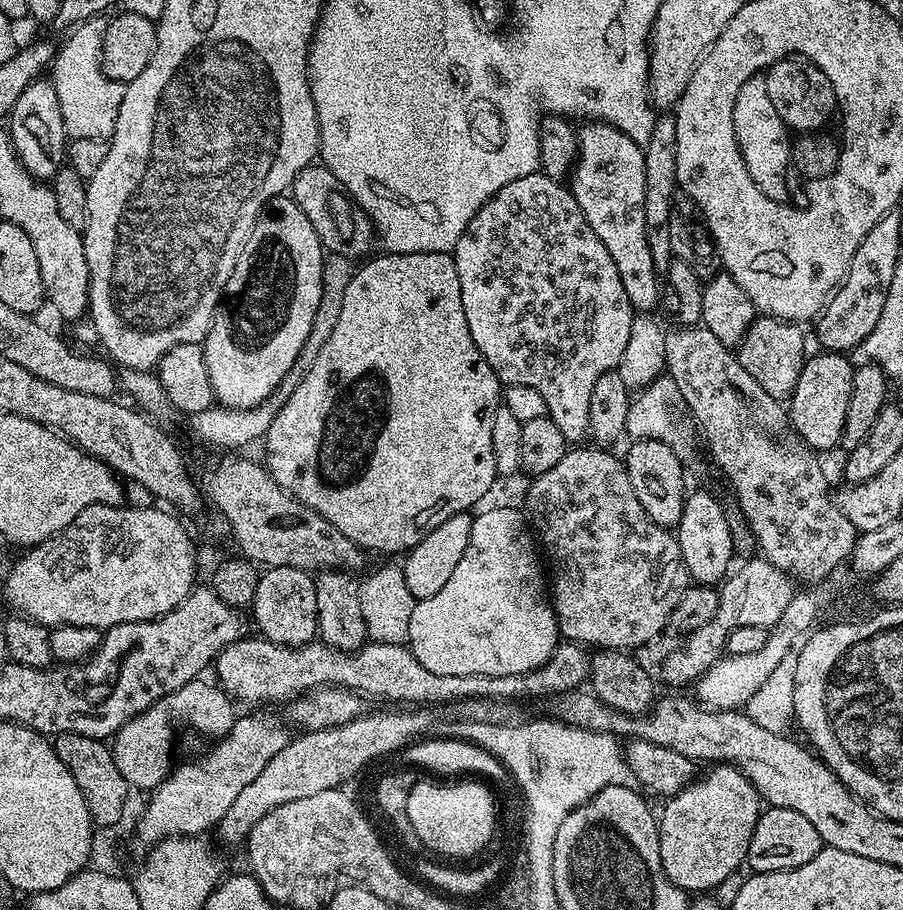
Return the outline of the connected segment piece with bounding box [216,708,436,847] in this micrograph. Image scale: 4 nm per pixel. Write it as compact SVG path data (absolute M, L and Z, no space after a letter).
M420 708L417 710L404 710L408 712L378 712L371 714L366 712L364 715L359 716L358 719L352 719L342 726L330 727L326 730L304 732L300 737L293 737L282 750L278 752L270 760L269 765L262 770L262 773L254 778L234 798L234 803L226 810L226 814L222 816L216 827L216 834L224 844L238 847L243 845L248 839L249 832L254 828L256 822L270 810L274 810L281 804L298 800L299 798L306 798L323 792L323 790L340 788L346 780L356 775L370 760L374 760L380 756L384 756L390 752L405 749L410 743L413 743L418 737L425 735L434 724L436 714L427 708Z

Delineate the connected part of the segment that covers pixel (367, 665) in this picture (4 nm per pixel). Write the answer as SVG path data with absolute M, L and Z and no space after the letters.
M241 638L235 640L230 646L226 646L217 654L214 661L216 668L215 679L219 687L223 688L233 701L244 704L280 704L297 700L315 688L348 688L352 692L358 692L365 698L377 696L380 700L405 700L405 705L420 706L423 700L442 700L441 702L463 701L467 697L481 697L484 699L515 701L520 696L540 696L543 692L556 692L563 694L579 689L580 684L589 679L590 656L581 645L575 642L557 643L552 657L541 668L530 670L526 674L502 674L491 676L490 674L434 674L434 670L426 670L424 661L419 660L413 654L411 648L400 644L378 644L369 642L357 652L343 652L337 648L331 648L329 644L313 642L303 644L297 648L287 648L281 644L275 644L263 638L248 640Z

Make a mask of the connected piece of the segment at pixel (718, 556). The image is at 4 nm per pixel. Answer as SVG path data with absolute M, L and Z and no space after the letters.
M706 490L693 491L687 497L681 520L674 528L674 535L680 543L682 562L686 566L689 577L697 584L716 586L729 575L733 567L734 549L731 530L726 522L724 504L716 501L710 493L702 491Z

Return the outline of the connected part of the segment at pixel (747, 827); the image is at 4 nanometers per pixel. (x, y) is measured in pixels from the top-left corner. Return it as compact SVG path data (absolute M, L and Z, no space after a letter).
M731 764L709 769L679 794L667 797L668 805L658 816L664 873L674 886L689 894L707 893L730 874L741 871L762 811L760 795L740 771Z

